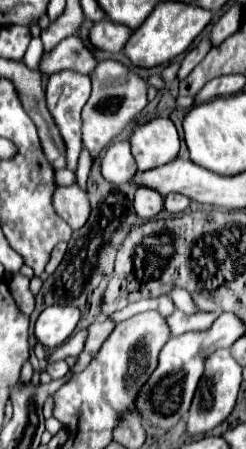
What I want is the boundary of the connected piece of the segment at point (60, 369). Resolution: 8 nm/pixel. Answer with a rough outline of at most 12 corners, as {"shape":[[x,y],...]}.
{"shape":[[62,360],[47,363],[45,370],[53,380],[69,372],[69,366]]}

